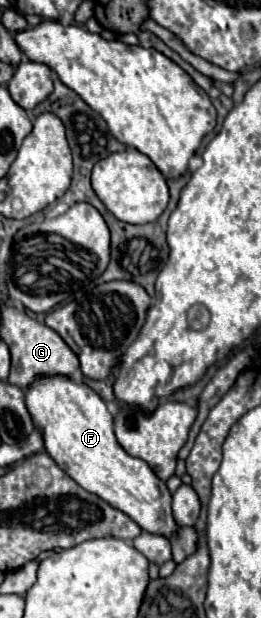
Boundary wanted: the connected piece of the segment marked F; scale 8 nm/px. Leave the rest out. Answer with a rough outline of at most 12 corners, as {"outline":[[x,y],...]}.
{"outline":[[38,376],[24,394],[46,452],[142,530],[180,526],[172,494],[124,452],[90,386]]}

